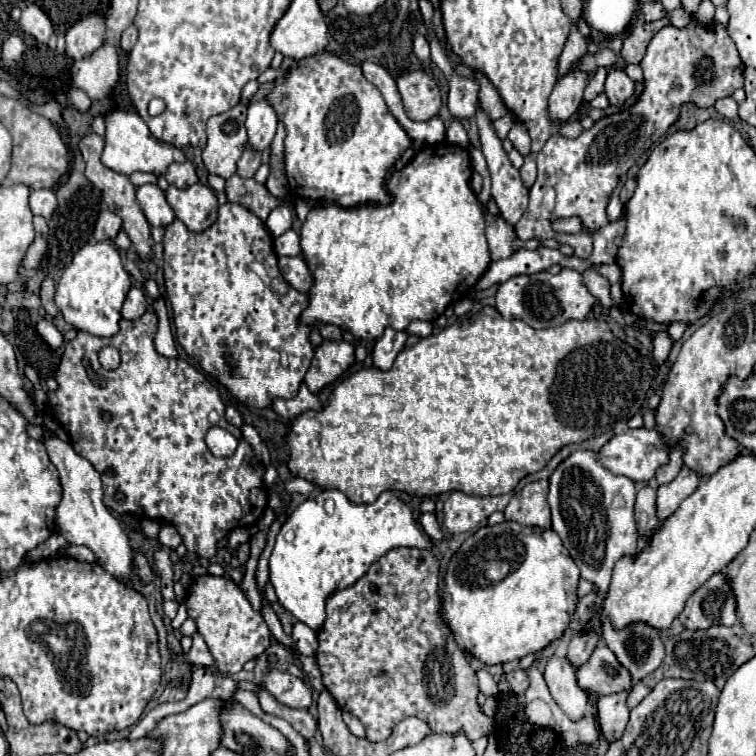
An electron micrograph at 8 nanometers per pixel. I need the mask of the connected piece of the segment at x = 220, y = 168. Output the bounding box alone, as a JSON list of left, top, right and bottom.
[203,102,247,178]

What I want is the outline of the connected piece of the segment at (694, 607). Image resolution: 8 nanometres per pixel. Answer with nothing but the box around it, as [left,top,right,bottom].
[679,572,737,630]

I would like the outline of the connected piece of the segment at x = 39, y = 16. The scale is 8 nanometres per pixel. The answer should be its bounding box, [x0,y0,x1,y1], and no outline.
[19,4,53,42]

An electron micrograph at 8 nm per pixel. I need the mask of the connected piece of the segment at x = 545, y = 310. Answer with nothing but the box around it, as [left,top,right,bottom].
[495,268,597,328]

